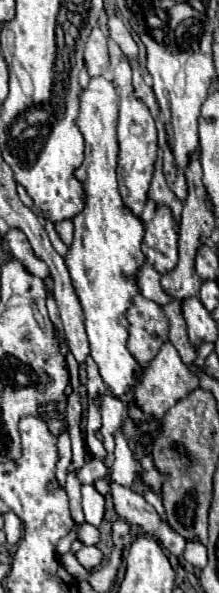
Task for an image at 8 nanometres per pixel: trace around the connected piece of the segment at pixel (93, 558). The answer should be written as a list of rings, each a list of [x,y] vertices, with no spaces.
[[[83,546],[79,552],[77,552],[77,560],[83,568],[87,570],[93,570],[101,564],[103,560],[103,552],[97,548],[97,546]]]

